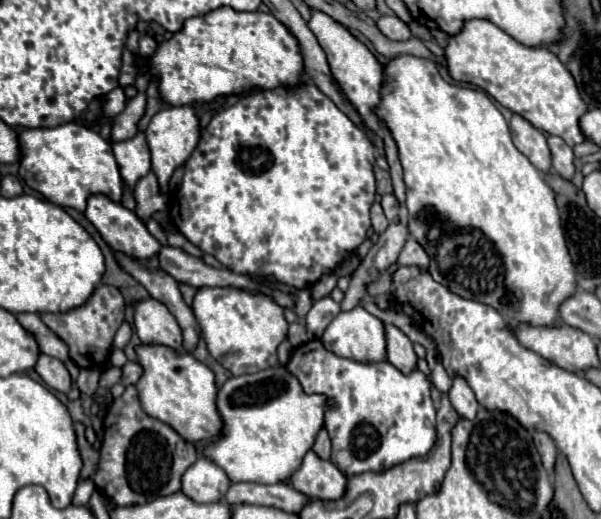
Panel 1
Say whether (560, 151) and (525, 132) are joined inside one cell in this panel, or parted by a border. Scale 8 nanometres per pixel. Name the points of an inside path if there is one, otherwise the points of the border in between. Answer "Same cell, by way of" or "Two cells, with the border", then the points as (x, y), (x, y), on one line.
Two cells, with the border (547, 135), (549, 157), (551, 157), (552, 161), (552, 170)

